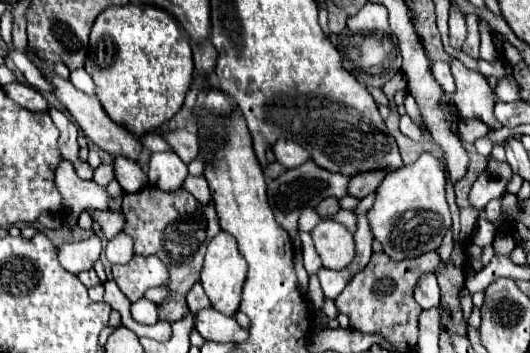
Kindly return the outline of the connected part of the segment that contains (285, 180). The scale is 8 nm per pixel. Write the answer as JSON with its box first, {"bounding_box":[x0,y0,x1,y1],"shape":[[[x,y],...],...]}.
{"bounding_box":[268,161,350,247],"shape":[[[308,161],[306,165],[300,165],[296,169],[288,169],[284,175],[280,175],[268,183],[268,197],[270,197],[270,205],[274,209],[274,215],[276,215],[278,223],[290,233],[296,247],[300,247],[300,237],[298,237],[298,229],[296,229],[300,211],[310,205],[316,207],[322,199],[326,199],[330,195],[344,197],[348,193],[348,183],[350,183],[348,175],[330,173],[326,169],[320,169],[314,161]]]}

